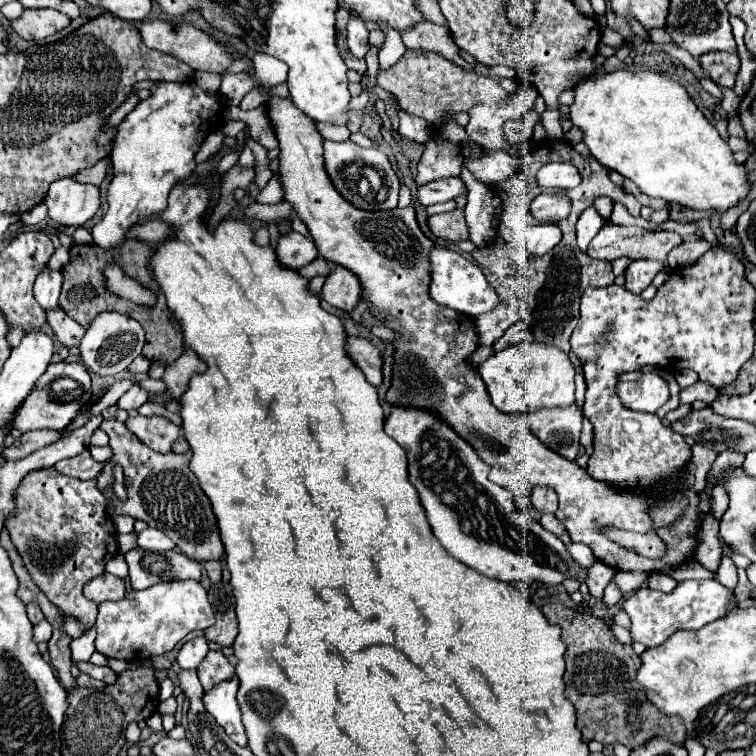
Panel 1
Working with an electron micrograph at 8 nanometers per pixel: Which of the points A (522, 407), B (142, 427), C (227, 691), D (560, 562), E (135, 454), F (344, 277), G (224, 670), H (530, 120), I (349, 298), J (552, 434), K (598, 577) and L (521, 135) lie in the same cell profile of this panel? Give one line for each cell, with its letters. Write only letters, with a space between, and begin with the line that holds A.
A
B
C
D
E
F I
G
H L
J
K

